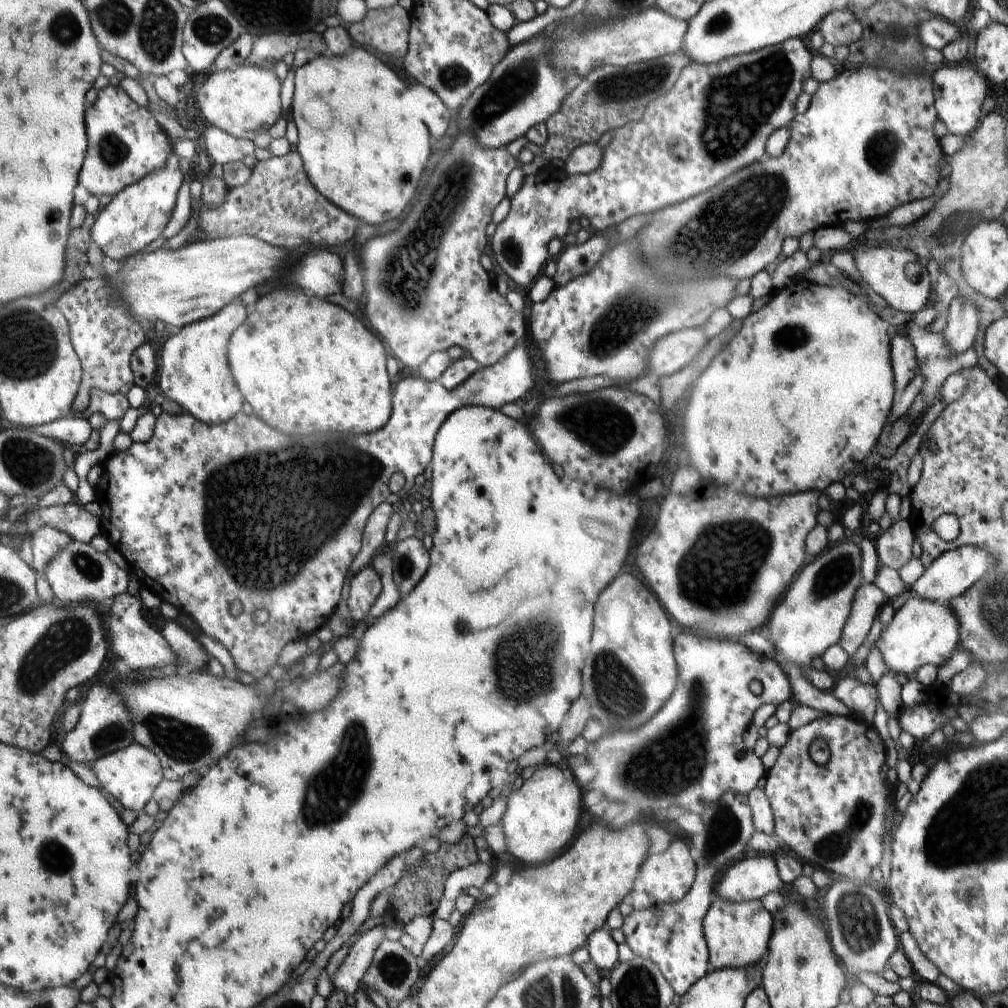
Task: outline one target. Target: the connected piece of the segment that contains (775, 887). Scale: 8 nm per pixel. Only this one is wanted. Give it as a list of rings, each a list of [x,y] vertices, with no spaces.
[[[744,856],[723,872],[717,896],[730,903],[759,900],[765,894],[779,892],[782,879],[772,857]]]

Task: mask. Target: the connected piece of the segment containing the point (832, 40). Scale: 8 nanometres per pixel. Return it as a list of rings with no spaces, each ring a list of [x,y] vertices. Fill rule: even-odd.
[[[850,9],[834,11],[819,22],[818,28],[825,42],[836,46],[857,44],[862,36],[862,26],[858,17]]]

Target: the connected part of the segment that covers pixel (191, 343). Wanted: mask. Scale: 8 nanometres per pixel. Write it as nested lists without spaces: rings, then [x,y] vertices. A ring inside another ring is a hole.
[[[238,299],[212,317],[174,330],[162,348],[158,386],[164,397],[180,404],[184,411],[209,425],[222,425],[234,419],[245,400],[230,372],[227,352],[230,336],[244,320],[247,320],[246,308]]]

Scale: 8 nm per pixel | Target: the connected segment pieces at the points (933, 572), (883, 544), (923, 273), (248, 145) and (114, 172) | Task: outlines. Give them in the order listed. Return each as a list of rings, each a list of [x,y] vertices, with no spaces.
[[[970,545],[961,546],[941,554],[928,568],[924,569],[923,574],[915,583],[908,587],[907,593],[930,602],[946,605],[956,597],[962,596],[972,584],[987,573],[992,565],[995,565],[995,563],[987,548],[981,549]]]
[[[908,520],[893,522],[888,531],[880,532],[876,537],[874,545],[879,564],[900,570],[913,558],[914,539]]]
[[[890,245],[855,248],[853,261],[864,286],[870,287],[874,298],[884,305],[892,306],[902,312],[918,312],[932,301],[930,275],[925,263],[909,250],[894,248]]]
[[[206,125],[199,138],[201,148],[207,153],[211,164],[225,165],[241,161],[244,155],[254,155],[255,145],[249,140],[237,139],[222,129]]]
[[[108,84],[98,91],[94,103],[87,108],[86,127],[89,145],[86,160],[83,161],[82,170],[80,170],[80,184],[91,195],[98,198],[104,194],[114,196],[126,189],[127,186],[142,181],[147,174],[164,166],[168,154],[173,152],[173,146],[168,140],[168,136],[160,130],[154,116],[144,106],[140,108],[136,102],[132,101],[120,85],[113,87]]]

